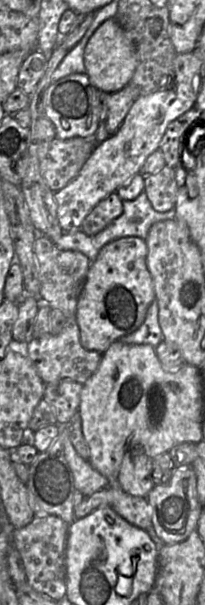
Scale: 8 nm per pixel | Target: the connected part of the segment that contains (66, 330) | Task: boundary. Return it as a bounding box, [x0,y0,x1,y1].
[23,316,102,384]

